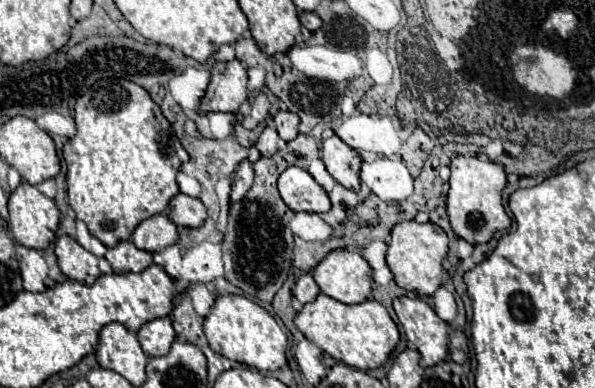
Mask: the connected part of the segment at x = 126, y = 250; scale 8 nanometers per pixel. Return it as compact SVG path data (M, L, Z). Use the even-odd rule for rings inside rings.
M122 241L116 247L110 247L106 259L112 265L114 273L140 273L152 265L152 255L148 251L136 249L132 241Z

